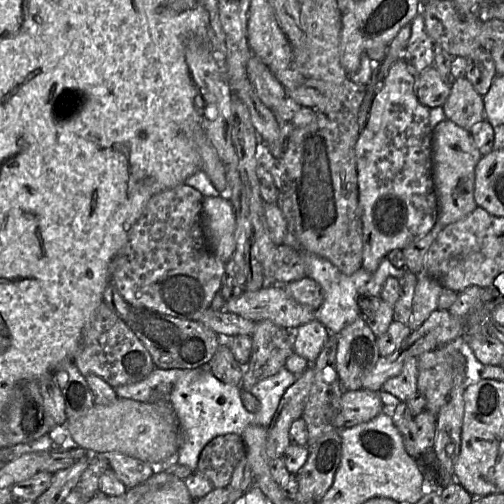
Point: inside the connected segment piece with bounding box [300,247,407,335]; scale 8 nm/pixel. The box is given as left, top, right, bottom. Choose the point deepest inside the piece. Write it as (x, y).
(341, 292)

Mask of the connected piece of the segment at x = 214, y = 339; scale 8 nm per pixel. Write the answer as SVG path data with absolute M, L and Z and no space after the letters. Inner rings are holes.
M131 306L127 325L133 330L161 369L194 369L207 365L215 354L221 337L200 321L185 320L146 308Z

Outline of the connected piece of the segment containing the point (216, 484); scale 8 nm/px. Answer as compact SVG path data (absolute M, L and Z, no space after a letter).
M220 435L202 449L195 472L208 479L213 488L225 488L229 485L236 466L245 456L246 447L241 435Z

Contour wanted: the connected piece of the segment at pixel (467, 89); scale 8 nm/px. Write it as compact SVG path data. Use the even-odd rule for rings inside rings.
M467 78L452 80L451 92L442 108L448 120L468 132L474 124L485 120L483 96Z

